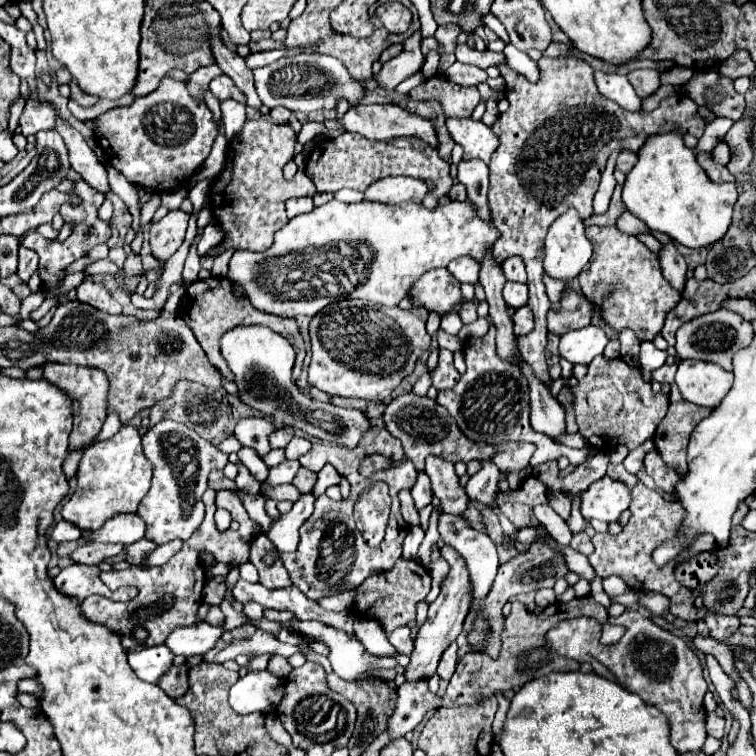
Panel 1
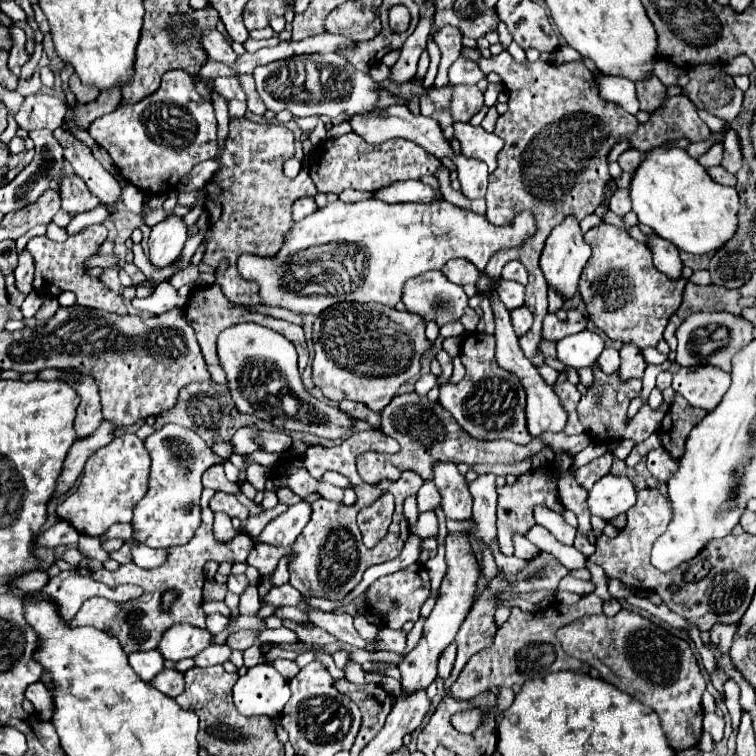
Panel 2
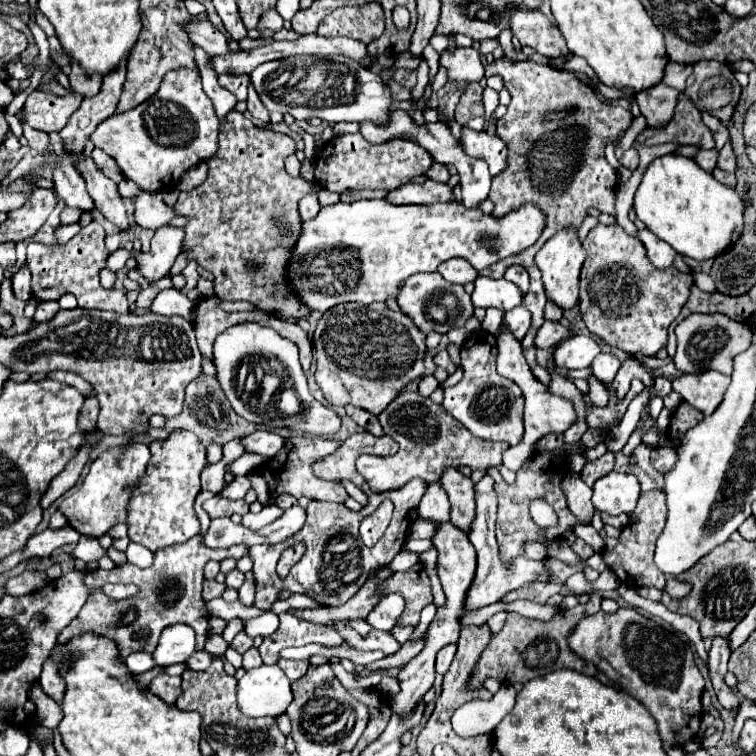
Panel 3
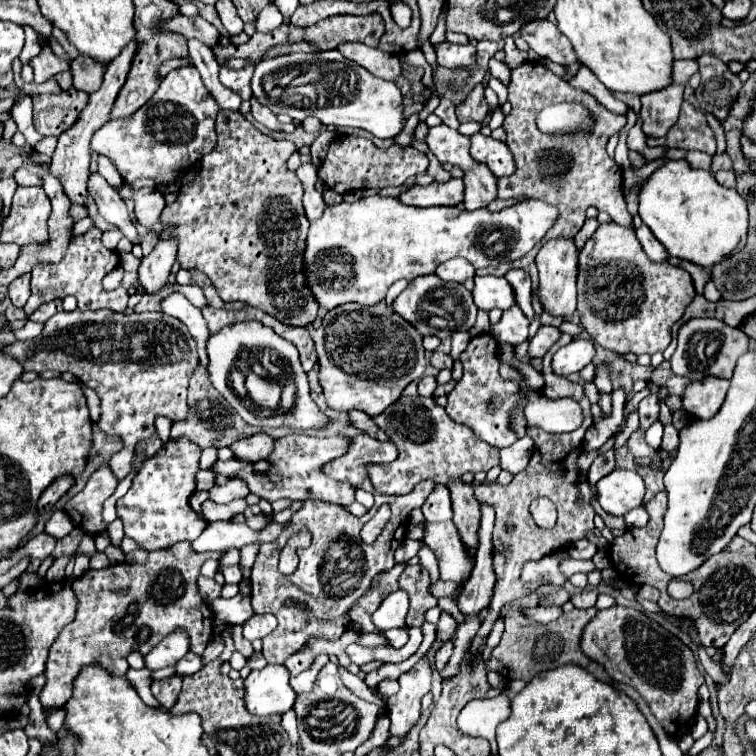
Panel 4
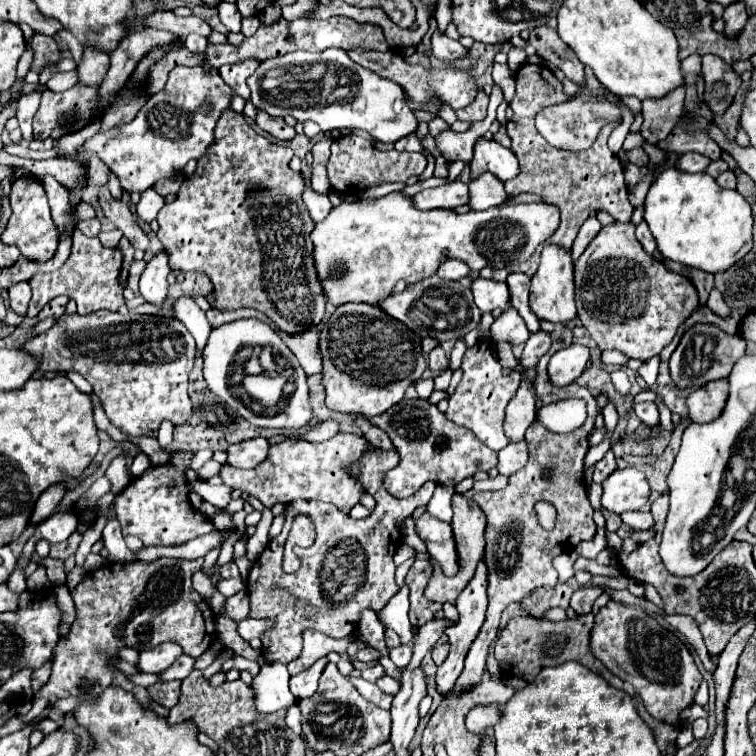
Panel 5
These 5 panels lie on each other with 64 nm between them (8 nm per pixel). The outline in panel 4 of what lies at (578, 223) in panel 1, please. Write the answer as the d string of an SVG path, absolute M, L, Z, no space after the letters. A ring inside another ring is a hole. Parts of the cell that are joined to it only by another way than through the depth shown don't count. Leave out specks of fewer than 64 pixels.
M550 240L546 242L538 256L538 302L544 312L552 316L572 316L576 312L576 264L578 264L578 250L572 240Z

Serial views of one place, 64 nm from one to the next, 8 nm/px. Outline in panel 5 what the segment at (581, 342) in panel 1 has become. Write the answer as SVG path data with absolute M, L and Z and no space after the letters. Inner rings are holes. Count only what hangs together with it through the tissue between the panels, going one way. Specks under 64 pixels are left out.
M570 344L568 348L558 350L548 364L548 380L556 388L564 388L584 372L590 352L582 344Z

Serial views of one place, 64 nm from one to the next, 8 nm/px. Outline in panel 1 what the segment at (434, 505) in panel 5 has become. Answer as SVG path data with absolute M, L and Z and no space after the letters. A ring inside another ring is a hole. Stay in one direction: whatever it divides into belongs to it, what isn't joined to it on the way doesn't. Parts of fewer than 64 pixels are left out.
M420 472L420 474L418 474L418 482L416 482L414 488L412 488L412 496L414 496L414 502L416 502L416 508L418 508L418 510L426 508L426 506L432 502L434 494L432 494L430 478L426 476L426 472Z

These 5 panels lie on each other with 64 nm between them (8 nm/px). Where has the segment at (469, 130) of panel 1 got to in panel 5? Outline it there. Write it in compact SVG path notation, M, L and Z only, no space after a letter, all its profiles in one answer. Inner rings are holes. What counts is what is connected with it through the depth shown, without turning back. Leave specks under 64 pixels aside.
M480 138L474 146L474 158L470 162L470 178L476 180L484 172L492 172L496 178L506 182L520 174L520 164L512 150L500 146L494 140Z

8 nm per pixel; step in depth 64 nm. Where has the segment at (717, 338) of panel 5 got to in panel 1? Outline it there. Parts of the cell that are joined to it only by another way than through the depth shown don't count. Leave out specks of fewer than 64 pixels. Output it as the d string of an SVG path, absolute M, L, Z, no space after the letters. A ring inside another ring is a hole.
M722 308L718 312L702 314L702 316L696 316L696 318L688 320L686 324L682 324L676 332L676 352L678 352L680 360L704 360L704 362L714 362L714 364L722 366L724 370L732 370L732 356L738 350L746 348L752 342L752 336L754 336L754 330L752 330L752 324L748 320L744 320L736 312L730 312L730 310ZM720 332L726 336L726 340L722 342L720 348L710 348L708 338L718 336Z

